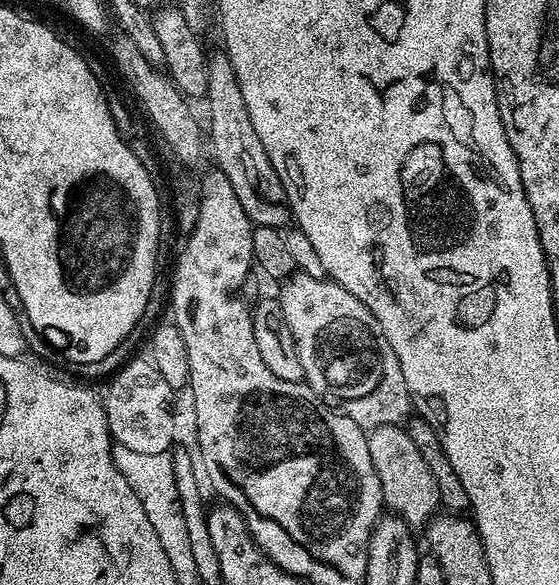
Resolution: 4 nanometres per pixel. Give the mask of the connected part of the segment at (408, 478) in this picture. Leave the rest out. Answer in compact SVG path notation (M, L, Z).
M382 425L367 433L367 442L369 459L373 459L377 479L381 479L384 506L408 527L426 526L441 505L437 479L433 479L433 471L429 471L425 459L421 459L421 451L417 451L413 439L409 439L406 428Z

